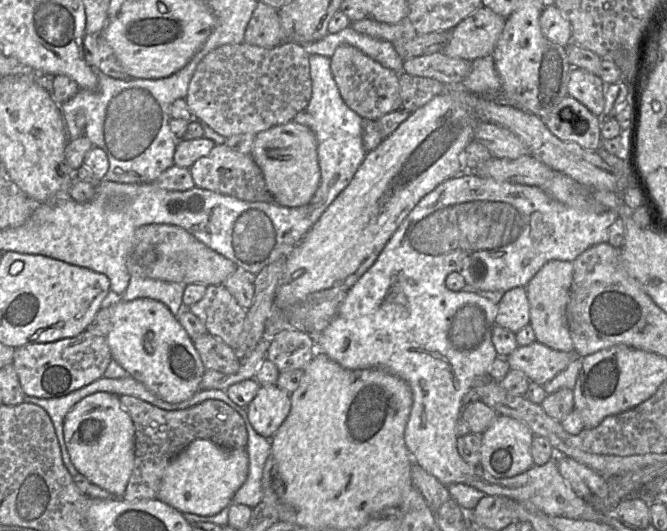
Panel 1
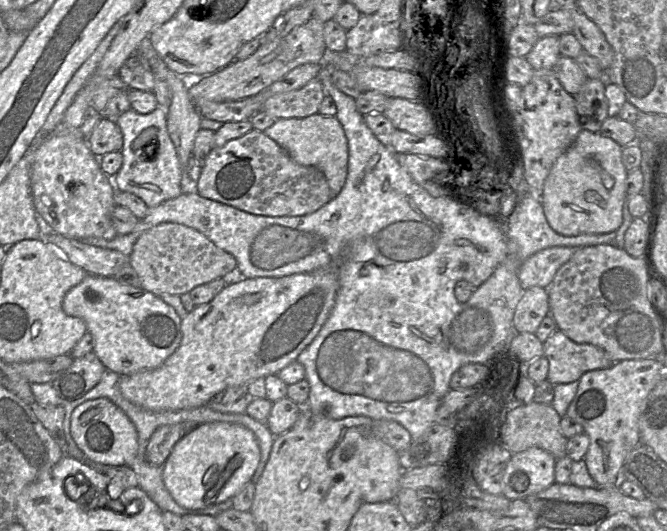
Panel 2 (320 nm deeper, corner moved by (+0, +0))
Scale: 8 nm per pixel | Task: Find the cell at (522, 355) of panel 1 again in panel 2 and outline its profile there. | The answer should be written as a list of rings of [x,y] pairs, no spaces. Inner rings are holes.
[[[559,329],[543,342],[543,356],[549,362],[546,379],[553,385],[577,381],[587,371],[609,368],[614,363],[603,349],[589,343],[576,343]]]

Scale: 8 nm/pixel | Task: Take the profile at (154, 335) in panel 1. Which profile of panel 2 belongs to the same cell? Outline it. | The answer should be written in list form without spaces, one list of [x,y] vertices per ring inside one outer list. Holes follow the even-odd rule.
[[[87,274],[79,284],[65,294],[62,309],[67,315],[85,321],[88,332],[94,338],[94,353],[106,369],[120,376],[160,367],[181,342],[182,319],[172,306],[165,303],[159,296],[147,292],[141,287],[122,284],[113,277]]]

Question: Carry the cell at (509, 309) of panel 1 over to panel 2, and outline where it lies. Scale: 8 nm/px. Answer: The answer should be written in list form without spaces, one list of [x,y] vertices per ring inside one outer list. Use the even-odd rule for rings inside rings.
[[[534,286],[526,289],[514,311],[515,331],[535,333],[549,311],[549,296],[545,288]]]

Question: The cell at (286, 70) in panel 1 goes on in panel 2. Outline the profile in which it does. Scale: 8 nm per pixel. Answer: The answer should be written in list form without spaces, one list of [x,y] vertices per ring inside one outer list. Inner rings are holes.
[[[313,79],[300,89],[271,96],[265,101],[262,111],[277,119],[304,118],[318,113],[324,97],[320,80]]]

